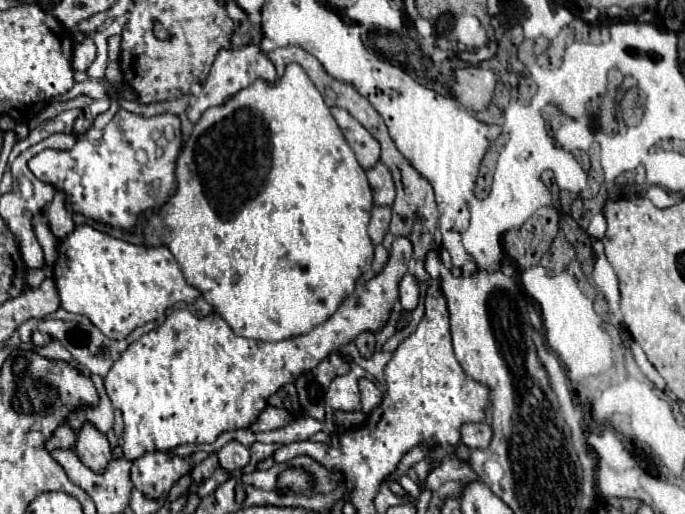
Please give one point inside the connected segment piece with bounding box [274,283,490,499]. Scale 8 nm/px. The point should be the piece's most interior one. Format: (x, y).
(428, 398)

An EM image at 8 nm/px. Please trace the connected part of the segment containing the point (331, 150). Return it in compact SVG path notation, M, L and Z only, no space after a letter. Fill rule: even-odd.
M290 63L284 75L278 77L274 83L256 79L252 85L228 97L222 105L210 107L194 125L194 131L188 137L188 145L184 143L184 149L178 157L176 179L178 179L176 193L160 209L160 213L148 217L148 223L144 227L144 245L146 247L160 247L160 243L166 245L176 257L180 269L184 271L188 285L200 291L200 295L224 317L224 321L232 327L236 335L258 341L282 341L296 335L304 335L312 331L316 325L324 323L328 317L332 317L340 307L340 303L354 293L356 279L362 273L366 273L366 267L368 269L372 267L374 245L368 237L368 223L374 201L372 201L372 189L366 179L366 171L360 167L350 145L344 141L344 135L340 133L340 127L336 125L320 91L298 63Z

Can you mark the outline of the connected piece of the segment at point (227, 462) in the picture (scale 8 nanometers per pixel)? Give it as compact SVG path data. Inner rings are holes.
M228 441L220 453L218 453L218 459L220 459L220 465L226 469L226 471L234 471L234 469L240 469L248 463L250 459L250 449L246 445L242 445L240 441Z

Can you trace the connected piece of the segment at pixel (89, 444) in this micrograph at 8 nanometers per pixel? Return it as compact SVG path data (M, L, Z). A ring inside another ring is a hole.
M84 425L78 433L76 441L76 453L80 461L90 467L94 473L104 473L108 463L112 461L112 447L98 429L92 425Z

